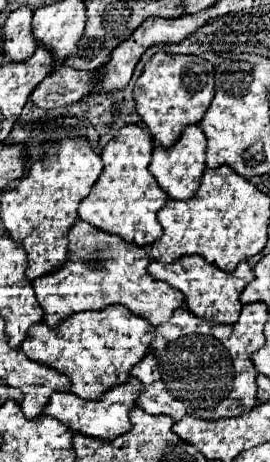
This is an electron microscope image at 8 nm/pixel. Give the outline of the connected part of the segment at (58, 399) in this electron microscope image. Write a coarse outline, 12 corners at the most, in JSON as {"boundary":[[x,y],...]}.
{"boundary":[[129,377],[95,401],[57,391],[43,413],[73,433],[115,439],[131,429],[141,385]]}

